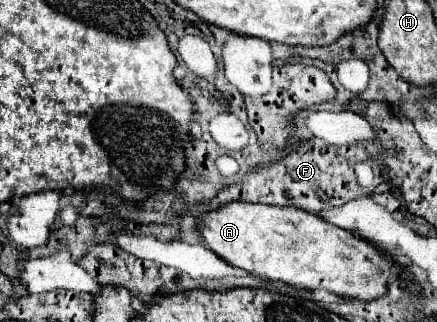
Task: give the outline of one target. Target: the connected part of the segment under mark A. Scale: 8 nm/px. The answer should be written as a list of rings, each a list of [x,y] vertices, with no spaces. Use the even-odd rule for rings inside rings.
[[[237,200],[197,216],[197,232],[201,234],[205,246],[213,250],[219,258],[223,258],[229,266],[243,268],[249,274],[265,280],[279,280],[279,282],[287,282],[291,286],[299,286],[307,290],[325,288],[337,296],[375,300],[387,292],[389,276],[403,274],[403,268],[389,264],[373,244],[365,242],[363,238],[357,238],[355,234],[343,228],[327,224],[319,216],[299,208],[285,208],[285,206],[273,206],[273,204],[249,204],[249,202]]]

